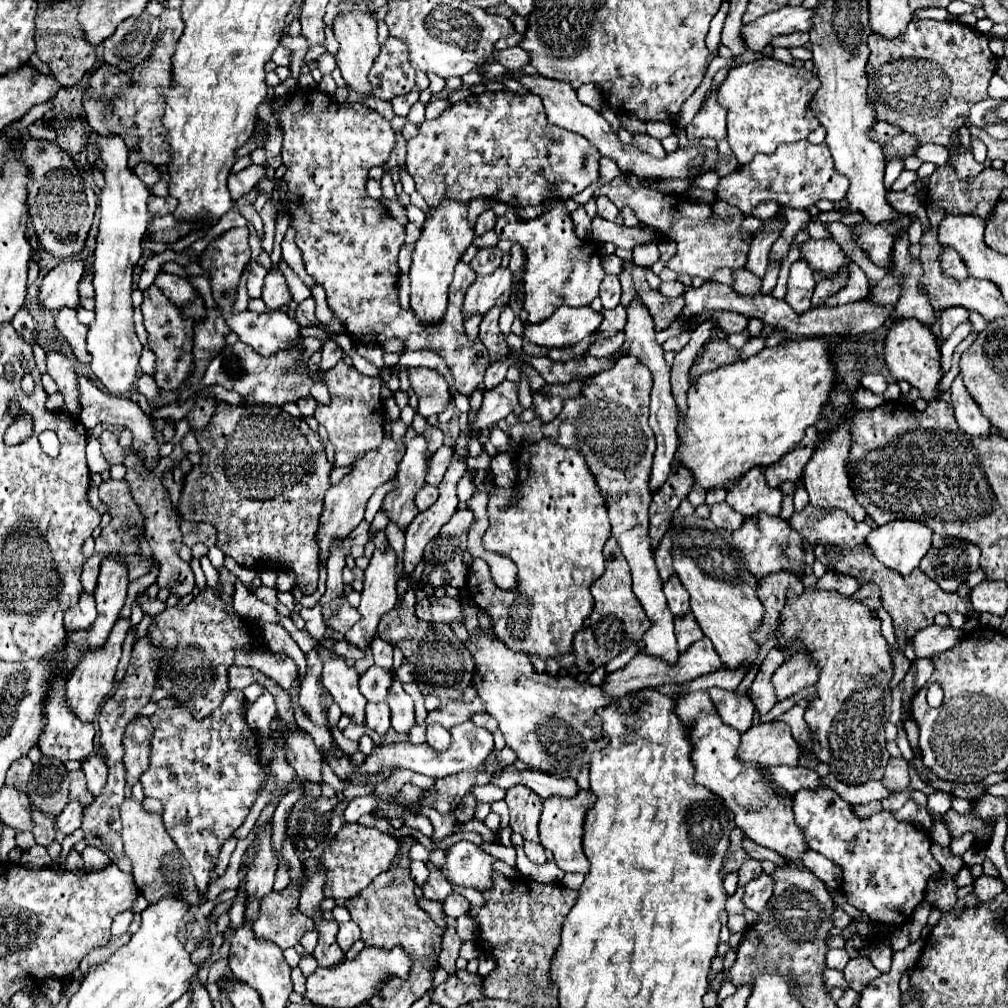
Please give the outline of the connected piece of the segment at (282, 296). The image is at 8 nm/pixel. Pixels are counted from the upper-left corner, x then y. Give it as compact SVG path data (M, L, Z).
M277 269L269 271L269 275L265 279L265 287L263 287L261 299L265 301L269 311L281 309L281 307L291 303L291 293L289 293L289 287L287 287L287 281Z

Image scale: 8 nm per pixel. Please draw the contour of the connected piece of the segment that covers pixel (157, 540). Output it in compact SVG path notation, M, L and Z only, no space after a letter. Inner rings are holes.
M175 445L173 453L167 459L161 459L159 465L155 467L155 471L147 471L145 465L141 463L141 459L135 455L129 455L127 463L123 463L127 469L125 479L133 491L133 499L145 515L145 537L151 545L155 561L161 565L157 585L159 587L171 587L171 595L179 595L179 597L183 597L195 589L195 579L193 579L193 571L191 571L189 563L179 557L179 549L183 545L181 543L181 531L179 531L179 513L171 505L167 489L161 485L161 475L163 475L163 471L173 469L173 465L179 465L179 461L183 457L185 457L185 451L181 449L181 445Z

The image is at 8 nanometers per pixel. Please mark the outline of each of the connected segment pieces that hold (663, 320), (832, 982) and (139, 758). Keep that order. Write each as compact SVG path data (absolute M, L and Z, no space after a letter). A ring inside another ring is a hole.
M633 267L633 281L635 281L635 291L639 295L639 299L649 307L651 317L655 321L655 331L667 329L675 317L681 313L683 309L683 297L665 297L659 291L651 289L647 279L645 279L645 271L643 267Z
M827 969L825 971L825 983L827 983L827 989L831 989L831 987L843 987L843 989L847 989L847 981L845 981L843 973L837 971L837 969Z
M149 717L133 719L125 729L123 763L125 763L129 787L133 787L139 781L139 775L147 769L149 751L151 751L151 735L153 735L153 727Z

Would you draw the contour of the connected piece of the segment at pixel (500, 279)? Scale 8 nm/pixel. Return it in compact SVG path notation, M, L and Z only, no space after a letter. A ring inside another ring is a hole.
M499 267L499 271L493 271L491 275L477 277L473 285L469 285L465 295L465 317L471 313L485 315L489 307L495 303L507 303L511 295L513 285L513 273L509 267Z

